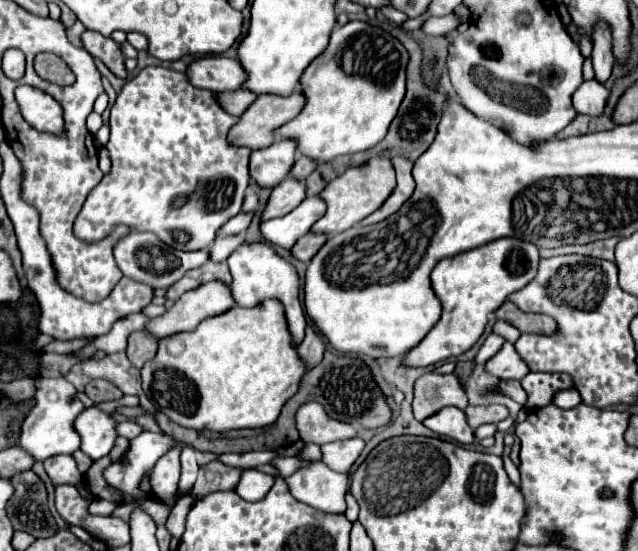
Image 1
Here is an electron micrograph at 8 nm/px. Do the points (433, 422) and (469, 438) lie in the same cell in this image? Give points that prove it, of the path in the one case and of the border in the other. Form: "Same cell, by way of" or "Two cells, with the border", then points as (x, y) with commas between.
Same cell, by way of (451, 430)

